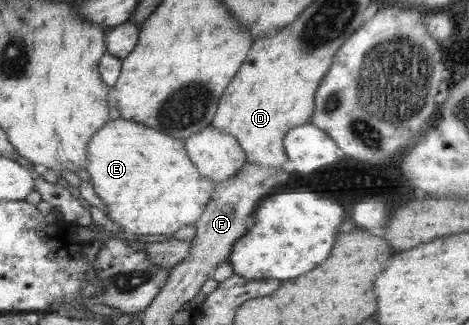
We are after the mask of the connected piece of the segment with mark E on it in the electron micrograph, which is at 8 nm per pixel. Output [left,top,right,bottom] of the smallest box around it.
[86,119,215,239]

